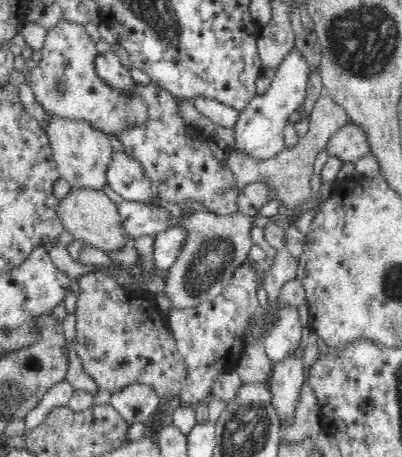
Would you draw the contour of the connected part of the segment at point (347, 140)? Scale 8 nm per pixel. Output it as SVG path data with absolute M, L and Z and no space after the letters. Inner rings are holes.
M350 123L338 129L327 141L325 147L330 157L336 157L342 162L356 162L371 153L370 144L364 130Z

